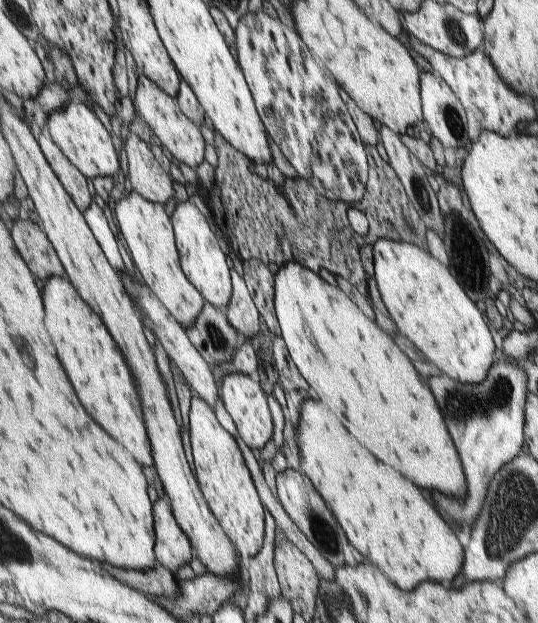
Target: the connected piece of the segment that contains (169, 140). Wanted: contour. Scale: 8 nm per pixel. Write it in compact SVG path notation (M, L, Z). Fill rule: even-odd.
M138 75L134 108L140 112L152 134L159 138L163 148L167 148L180 163L183 162L197 170L197 164L203 162L205 142L203 142L201 130L181 112L176 98L171 98L170 94L167 94L162 87L158 86L158 83L154 83L150 78Z

